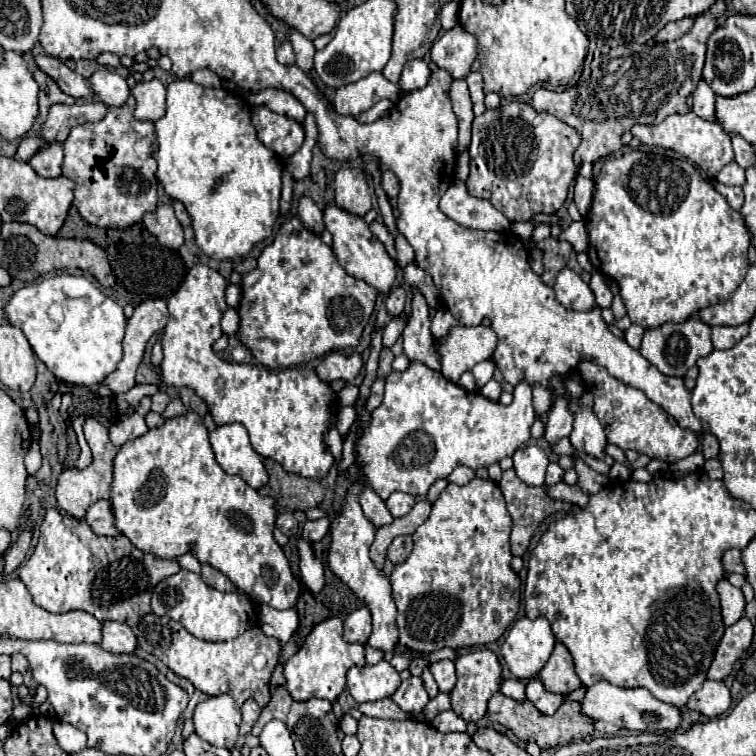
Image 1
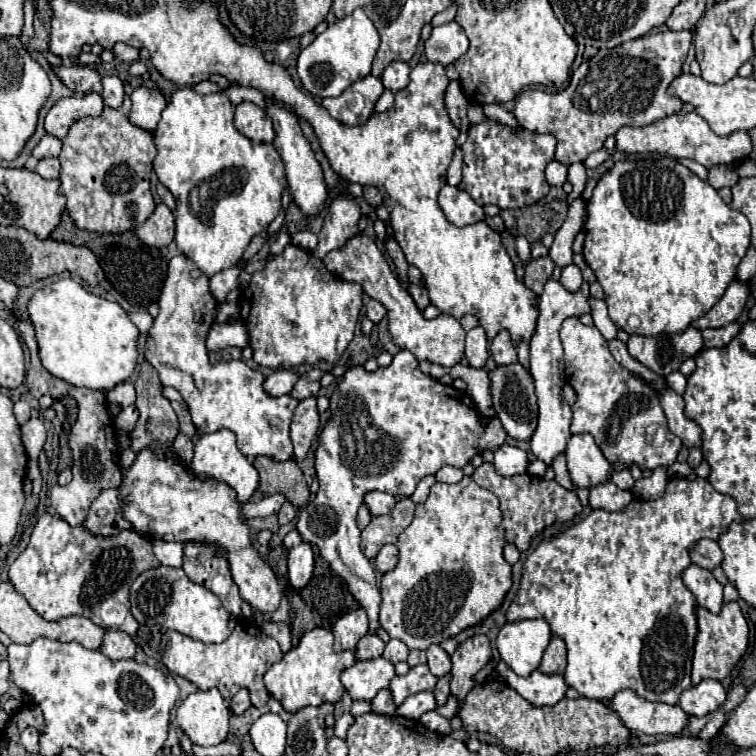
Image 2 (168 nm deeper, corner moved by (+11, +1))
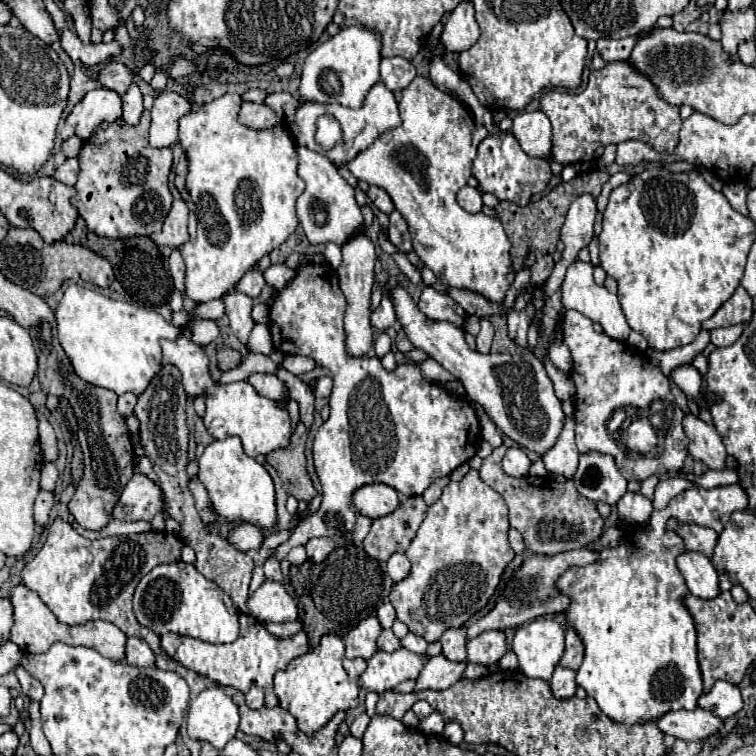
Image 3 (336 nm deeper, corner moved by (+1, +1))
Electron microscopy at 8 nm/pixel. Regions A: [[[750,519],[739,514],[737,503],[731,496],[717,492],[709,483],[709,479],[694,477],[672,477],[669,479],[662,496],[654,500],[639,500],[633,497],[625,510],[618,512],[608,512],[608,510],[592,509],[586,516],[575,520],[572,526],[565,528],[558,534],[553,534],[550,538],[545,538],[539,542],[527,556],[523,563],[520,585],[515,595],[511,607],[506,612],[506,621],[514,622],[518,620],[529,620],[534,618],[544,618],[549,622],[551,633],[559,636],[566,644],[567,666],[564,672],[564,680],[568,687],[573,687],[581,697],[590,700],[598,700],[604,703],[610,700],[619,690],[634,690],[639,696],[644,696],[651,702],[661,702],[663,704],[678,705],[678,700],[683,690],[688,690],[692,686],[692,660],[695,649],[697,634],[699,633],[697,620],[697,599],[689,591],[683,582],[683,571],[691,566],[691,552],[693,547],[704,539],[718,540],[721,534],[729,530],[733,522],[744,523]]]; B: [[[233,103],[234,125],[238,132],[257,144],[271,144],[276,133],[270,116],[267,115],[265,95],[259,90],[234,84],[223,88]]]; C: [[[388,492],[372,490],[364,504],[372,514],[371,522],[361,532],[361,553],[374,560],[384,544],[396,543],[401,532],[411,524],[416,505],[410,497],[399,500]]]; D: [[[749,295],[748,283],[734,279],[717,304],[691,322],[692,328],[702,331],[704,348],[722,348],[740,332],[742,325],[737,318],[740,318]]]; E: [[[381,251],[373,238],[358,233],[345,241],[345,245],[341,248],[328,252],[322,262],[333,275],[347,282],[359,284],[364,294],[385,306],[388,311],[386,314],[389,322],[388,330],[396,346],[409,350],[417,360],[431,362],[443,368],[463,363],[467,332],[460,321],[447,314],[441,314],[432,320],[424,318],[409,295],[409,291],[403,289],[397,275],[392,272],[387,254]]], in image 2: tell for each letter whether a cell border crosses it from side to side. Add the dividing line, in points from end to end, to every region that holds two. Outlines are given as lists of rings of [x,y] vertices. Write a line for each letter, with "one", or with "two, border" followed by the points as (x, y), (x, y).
A: one
B: two, border (235, 107), (243, 101), (252, 101), (263, 109)
C: two, border (398, 500), (391, 511), (372, 516)
D: two, border (736, 321), (720, 327), (706, 327), (701, 330)
E: one

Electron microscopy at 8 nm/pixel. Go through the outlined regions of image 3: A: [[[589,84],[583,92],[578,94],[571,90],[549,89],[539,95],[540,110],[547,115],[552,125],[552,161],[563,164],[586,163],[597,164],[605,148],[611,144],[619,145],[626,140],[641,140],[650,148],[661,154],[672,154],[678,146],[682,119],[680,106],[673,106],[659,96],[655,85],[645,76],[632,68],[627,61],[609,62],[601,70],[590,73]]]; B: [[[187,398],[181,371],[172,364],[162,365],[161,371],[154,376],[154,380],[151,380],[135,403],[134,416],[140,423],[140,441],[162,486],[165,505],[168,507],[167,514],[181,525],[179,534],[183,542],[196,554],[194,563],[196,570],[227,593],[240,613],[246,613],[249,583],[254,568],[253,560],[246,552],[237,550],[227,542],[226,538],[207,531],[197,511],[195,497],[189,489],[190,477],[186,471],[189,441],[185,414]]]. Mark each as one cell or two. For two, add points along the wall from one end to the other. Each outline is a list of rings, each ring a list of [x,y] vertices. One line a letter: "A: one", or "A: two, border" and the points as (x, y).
A: one
B: one

